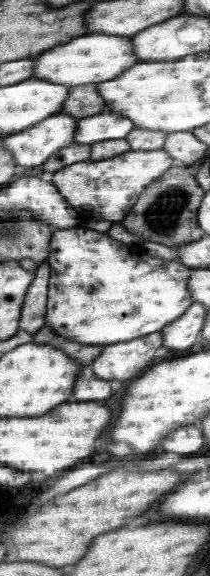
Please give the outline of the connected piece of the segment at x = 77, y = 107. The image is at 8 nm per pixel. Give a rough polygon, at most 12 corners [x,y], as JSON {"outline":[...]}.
{"outline":[[97,84],[76,85],[60,113],[83,119],[105,111]]}

